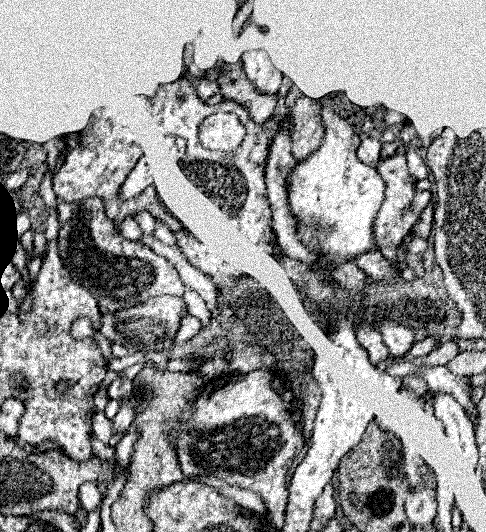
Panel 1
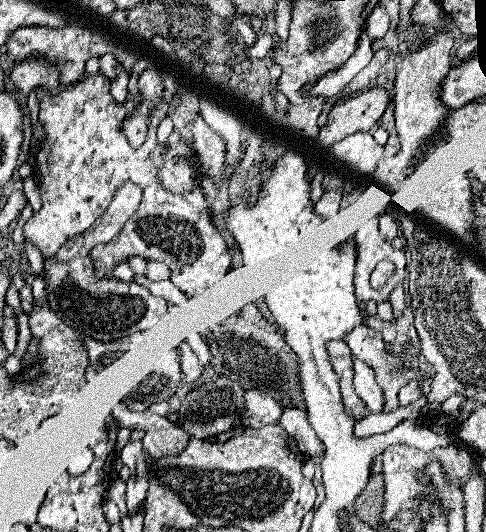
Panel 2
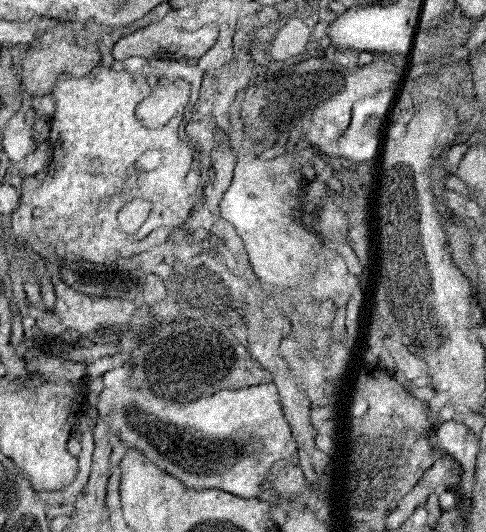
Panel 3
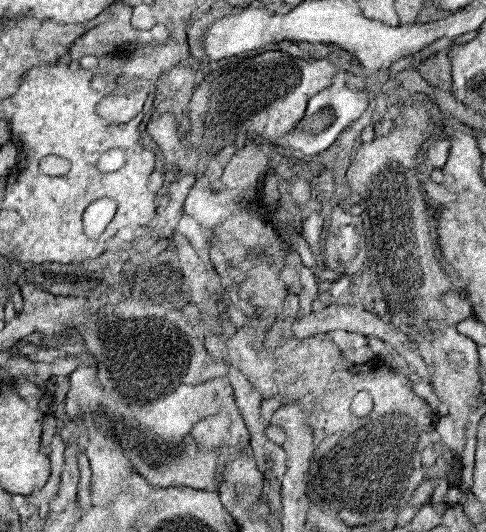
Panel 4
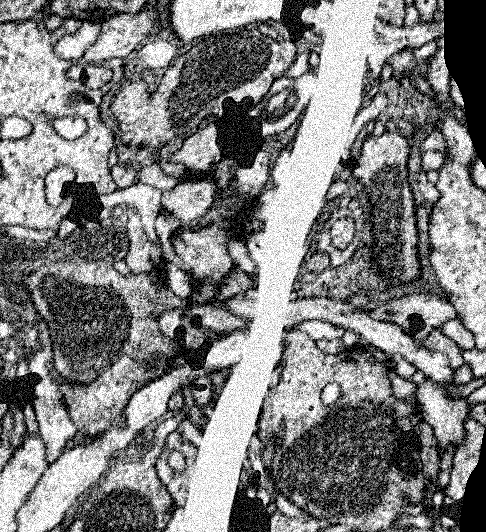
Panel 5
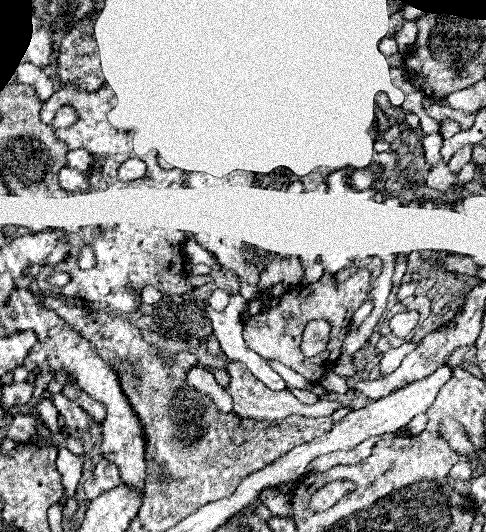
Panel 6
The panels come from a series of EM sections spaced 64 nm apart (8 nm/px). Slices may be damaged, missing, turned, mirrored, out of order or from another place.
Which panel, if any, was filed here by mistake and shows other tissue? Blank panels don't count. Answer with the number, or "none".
none

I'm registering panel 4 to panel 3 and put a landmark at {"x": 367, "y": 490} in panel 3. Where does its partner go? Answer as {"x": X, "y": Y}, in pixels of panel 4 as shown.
{"x": 378, "y": 489}

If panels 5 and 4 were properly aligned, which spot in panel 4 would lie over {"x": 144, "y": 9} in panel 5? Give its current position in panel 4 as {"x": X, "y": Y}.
{"x": 164, "y": 36}

